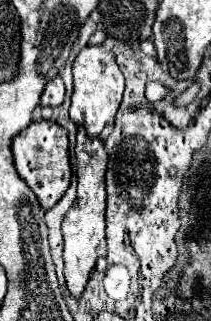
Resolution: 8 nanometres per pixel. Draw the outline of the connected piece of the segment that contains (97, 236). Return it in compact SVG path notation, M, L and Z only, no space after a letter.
M77 125L77 199L73 207L67 211L63 221L63 237L65 237L65 279L67 287L73 293L73 297L79 297L89 281L89 275L97 263L99 257L107 255L107 243L105 243L105 171L109 155L105 151L105 145L99 137L91 139L87 137L85 129Z

